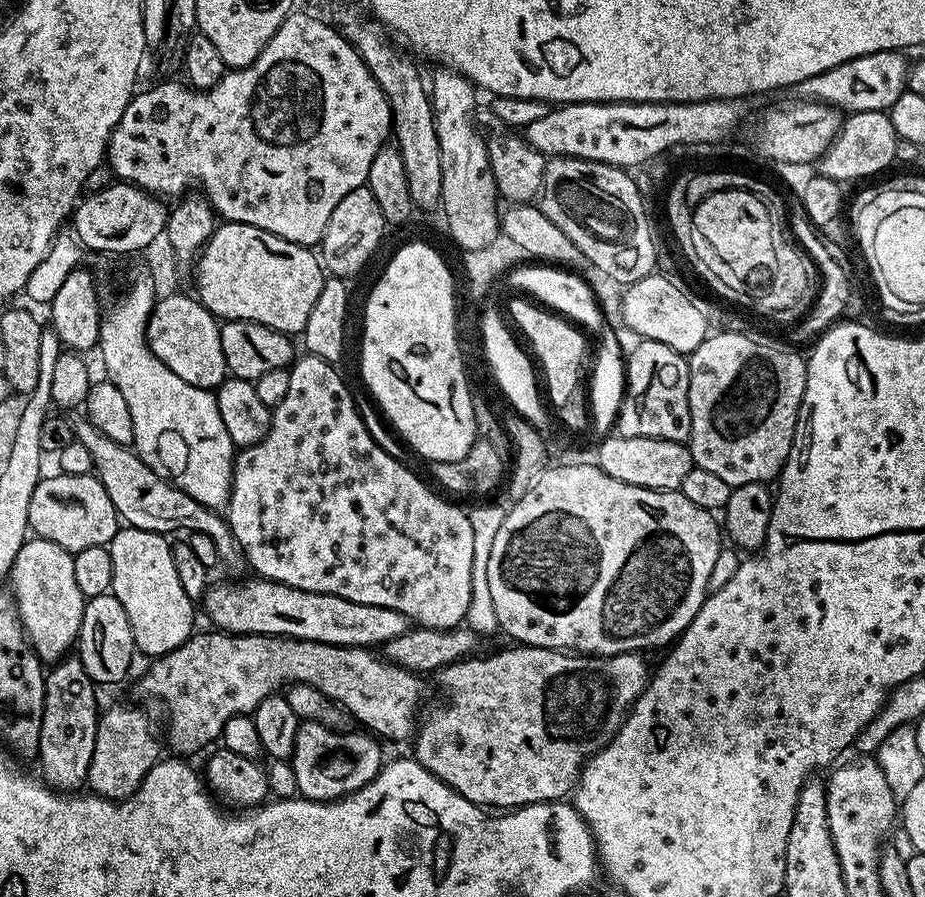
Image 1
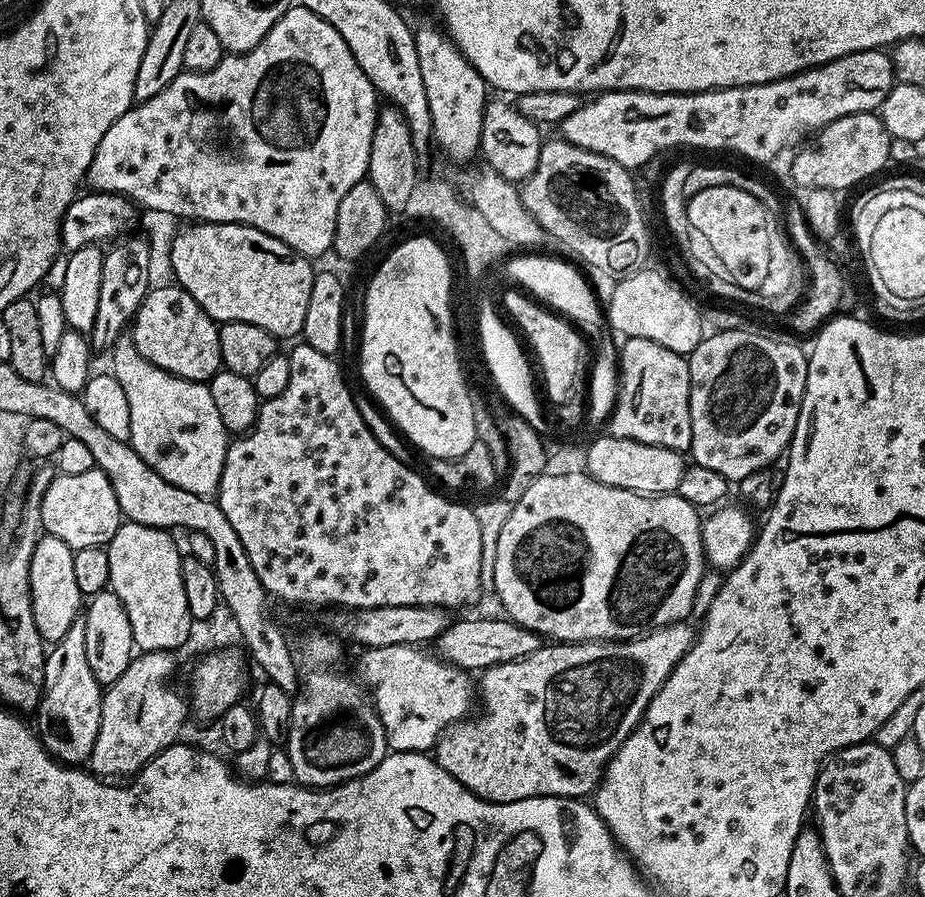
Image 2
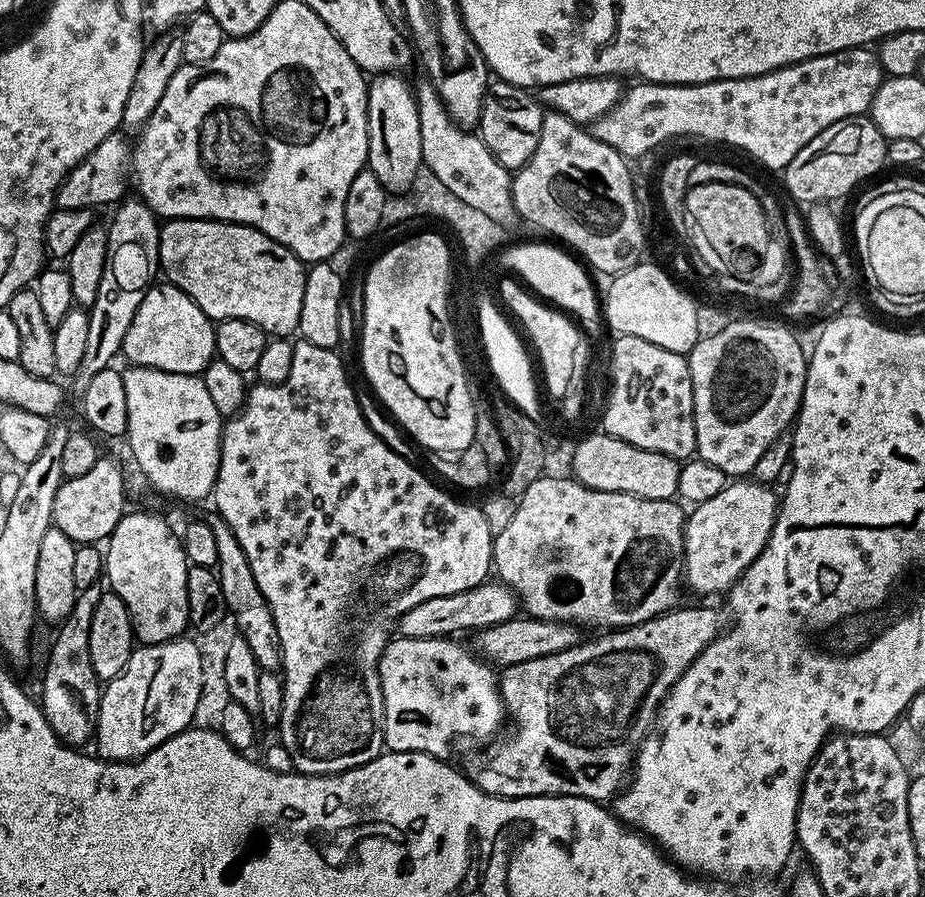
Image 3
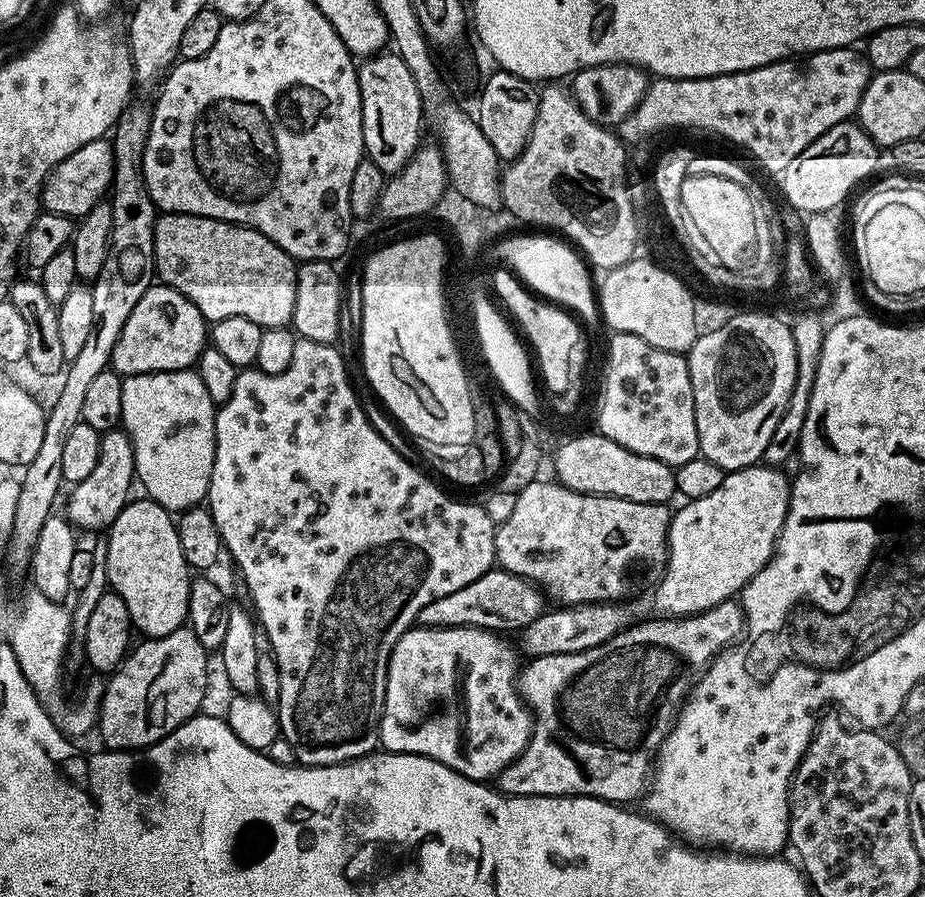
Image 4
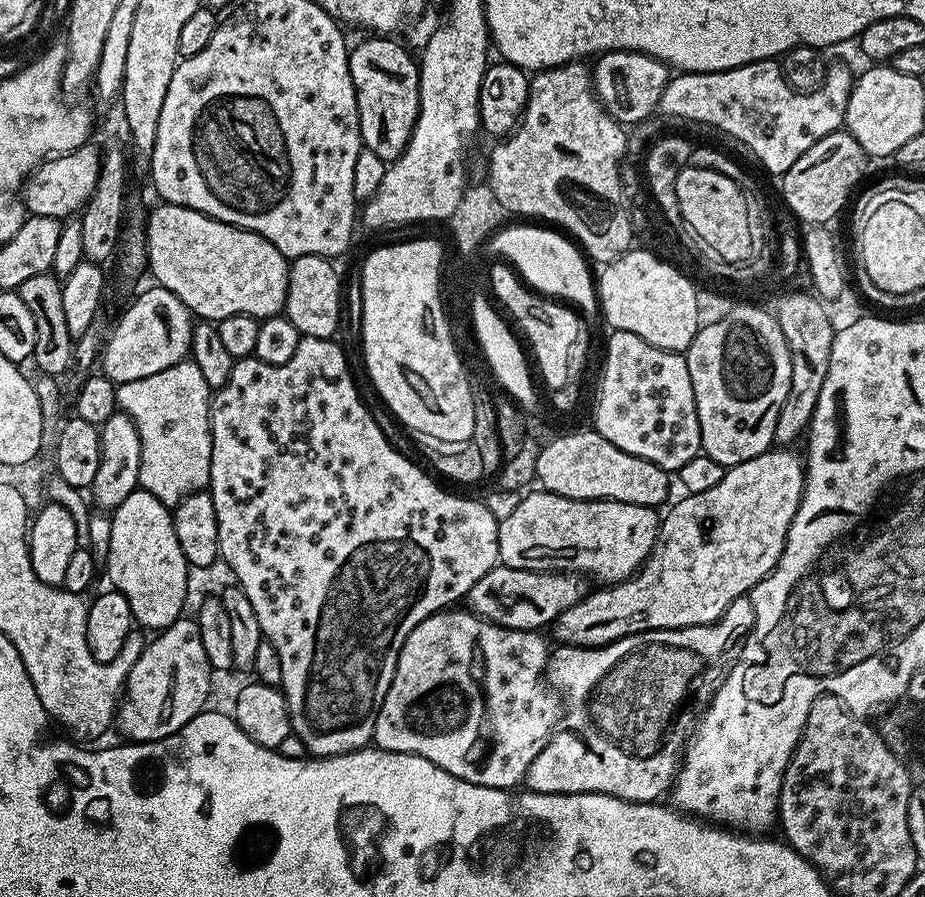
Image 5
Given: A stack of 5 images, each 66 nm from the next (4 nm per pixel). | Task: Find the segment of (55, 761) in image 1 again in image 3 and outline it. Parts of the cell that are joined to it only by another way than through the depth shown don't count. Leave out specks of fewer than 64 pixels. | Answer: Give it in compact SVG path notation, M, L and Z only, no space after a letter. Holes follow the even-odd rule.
M99 583L81 589L70 614L61 623L58 636L50 650L40 705L49 726L61 741L71 747L81 747L95 733L97 710L100 708L101 681L94 674L90 662L90 625L94 609L103 596L104 590Z

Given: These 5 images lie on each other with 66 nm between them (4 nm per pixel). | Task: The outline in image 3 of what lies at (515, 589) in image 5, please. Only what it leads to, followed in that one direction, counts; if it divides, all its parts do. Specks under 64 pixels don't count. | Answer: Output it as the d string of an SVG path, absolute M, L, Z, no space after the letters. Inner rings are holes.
M485 582L458 594L446 594L438 598L426 598L426 602L418 602L414 610L406 610L406 614L400 616L398 632L406 638L452 638L460 634L456 632L472 634L481 628L506 622L517 615L517 612L518 597L512 589L499 582Z

